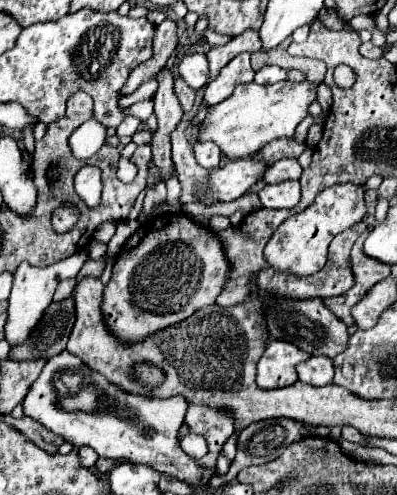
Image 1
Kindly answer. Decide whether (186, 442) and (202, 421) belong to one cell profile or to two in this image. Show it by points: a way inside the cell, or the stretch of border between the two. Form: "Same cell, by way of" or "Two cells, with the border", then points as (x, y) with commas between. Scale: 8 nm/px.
Two cells, with the border (189, 433), (194, 433), (203, 436), (207, 441), (209, 452), (206, 456), (204, 456), (204, 458), (202, 458), (202, 460), (199, 463)

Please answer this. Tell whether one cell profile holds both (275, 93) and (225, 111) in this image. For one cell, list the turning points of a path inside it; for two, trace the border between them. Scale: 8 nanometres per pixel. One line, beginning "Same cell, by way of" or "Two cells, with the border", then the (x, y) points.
Same cell, by way of (250, 99)

